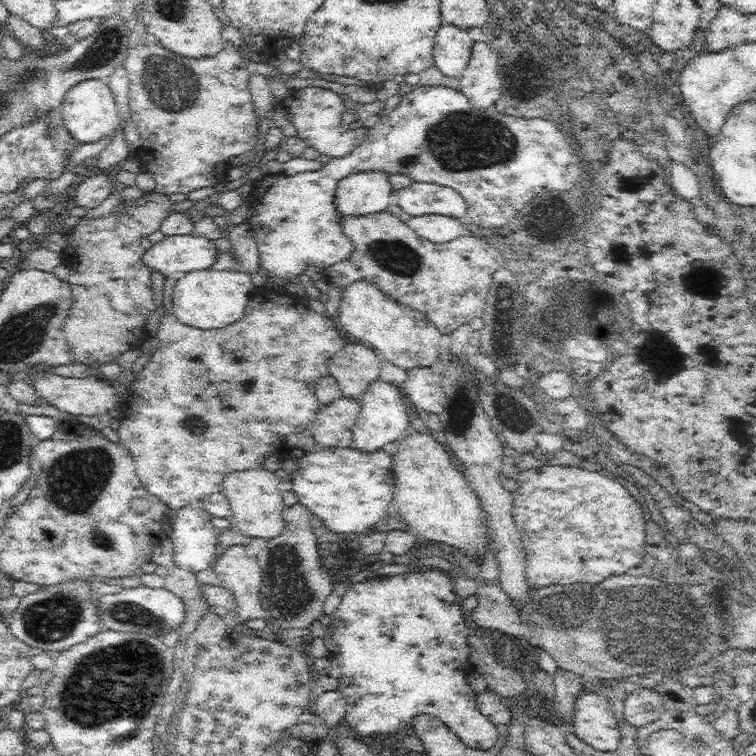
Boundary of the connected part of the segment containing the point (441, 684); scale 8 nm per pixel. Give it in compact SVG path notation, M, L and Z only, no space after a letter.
M415 569L407 573L401 573L394 576L380 576L376 574L374 577L358 582L354 586L347 586L346 594L342 596L342 602L338 609L331 614L332 625L334 631L332 634L331 660L336 660L341 667L341 675L339 677L339 691L344 693L346 697L346 708L344 720L350 725L350 731L356 736L373 737L380 733L392 733L402 731L408 734L408 726L417 714L424 713L434 715L441 722L447 725L447 728L455 733L465 745L470 748L486 750L495 745L499 733L497 729L488 721L479 710L475 694L470 685L466 683L466 675L474 671L472 663L470 663L470 651L468 651L467 638L474 631L468 622L467 613L463 611L461 604L453 590L453 580L450 576L444 574L440 569Z

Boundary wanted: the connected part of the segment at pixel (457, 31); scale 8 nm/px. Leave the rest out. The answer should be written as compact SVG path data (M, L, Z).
M441 24L434 37L432 56L436 68L444 76L460 79L472 54L475 43L468 35L470 28Z

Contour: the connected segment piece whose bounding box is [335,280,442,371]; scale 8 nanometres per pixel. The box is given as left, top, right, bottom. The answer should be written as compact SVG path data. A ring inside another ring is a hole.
M356 280L343 289L335 322L348 340L363 340L366 342L365 346L372 348L380 359L384 358L406 371L433 365L442 349L441 332L424 313L398 304L367 280Z

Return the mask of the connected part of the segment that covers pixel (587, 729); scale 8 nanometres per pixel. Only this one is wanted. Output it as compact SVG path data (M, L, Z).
M582 692L576 697L573 711L573 734L579 740L604 753L618 749L619 723L612 713L612 700L606 694Z

